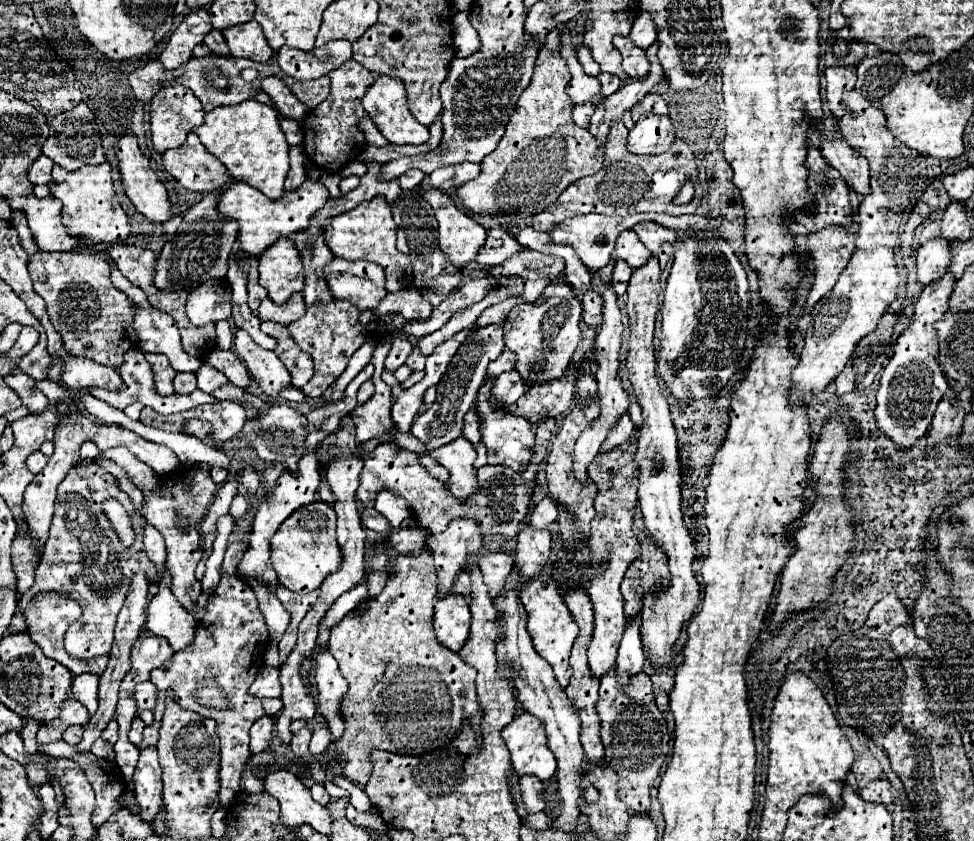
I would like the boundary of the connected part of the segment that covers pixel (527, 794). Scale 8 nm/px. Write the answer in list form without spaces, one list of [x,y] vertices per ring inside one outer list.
[[[521,776],[521,790],[523,790],[523,802],[527,806],[529,814],[541,812],[545,808],[545,798],[543,798],[543,782],[535,776]]]

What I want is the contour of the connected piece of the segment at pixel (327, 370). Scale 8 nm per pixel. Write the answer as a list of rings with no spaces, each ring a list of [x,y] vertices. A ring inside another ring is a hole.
[[[333,300],[331,304],[315,304],[309,306],[305,316],[299,318],[299,322],[289,324],[289,332],[293,336],[293,340],[299,344],[299,348],[307,354],[311,354],[311,358],[315,360],[315,374],[313,378],[301,388],[301,392],[309,398],[319,398],[325,394],[325,390],[329,390],[335,380],[341,376],[341,372],[347,368],[349,358],[353,356],[353,352],[369,342],[369,340],[377,340],[379,336],[379,322],[371,322],[367,326],[363,326],[359,322],[359,308],[351,306],[351,302],[343,302],[343,300]]]

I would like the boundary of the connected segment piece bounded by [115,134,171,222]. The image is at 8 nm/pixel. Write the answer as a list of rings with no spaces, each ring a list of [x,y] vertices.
[[[133,134],[121,136],[119,142],[115,144],[115,154],[117,154],[117,160],[119,160],[119,172],[121,172],[121,182],[123,182],[125,194],[129,196],[133,206],[153,222],[169,220],[171,218],[171,204],[169,204],[169,198],[167,198],[167,190],[155,178],[155,172],[149,168],[149,160],[141,154],[139,144],[137,144],[137,136],[133,136]]]

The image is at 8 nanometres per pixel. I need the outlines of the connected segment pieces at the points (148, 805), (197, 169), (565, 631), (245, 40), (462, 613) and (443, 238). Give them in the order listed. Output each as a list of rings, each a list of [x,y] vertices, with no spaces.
[[[145,748],[139,754],[139,764],[133,776],[135,782],[135,798],[139,802],[139,818],[145,822],[153,822],[157,812],[163,806],[163,782],[161,782],[161,766],[155,754],[155,748]]]
[[[193,132],[187,134],[183,146],[163,154],[163,166],[183,188],[191,192],[211,192],[229,182],[229,174],[223,164],[203,150]]]
[[[541,574],[539,578],[531,578],[531,582],[523,582],[523,586],[519,586],[519,602],[523,604],[523,608],[527,612],[527,632],[531,634],[535,652],[551,664],[557,682],[561,686],[567,686],[569,678],[571,678],[569,654],[571,654],[573,640],[579,634],[579,626],[573,622],[575,618],[571,616],[569,608],[565,606],[555,582],[545,574]]]
[[[255,20],[223,30],[223,38],[231,50],[231,56],[235,56],[235,58],[267,62],[273,56],[273,50],[269,48],[269,44],[263,36],[263,30]]]
[[[447,594],[435,602],[433,628],[439,644],[459,652],[469,636],[469,604],[465,596]]]
[[[449,196],[445,206],[435,206],[435,218],[439,222],[439,246],[443,254],[457,268],[469,264],[483,246],[487,230],[457,208]]]

